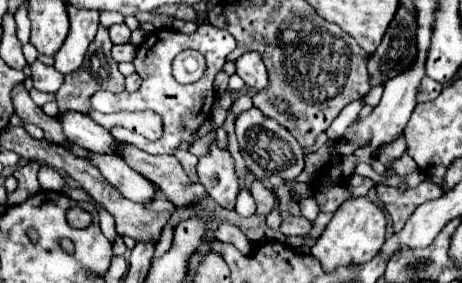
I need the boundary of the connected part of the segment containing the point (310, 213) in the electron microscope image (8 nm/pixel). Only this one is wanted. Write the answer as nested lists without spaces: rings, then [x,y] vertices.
[[[306,197],[306,199],[300,199],[300,211],[302,211],[302,215],[306,219],[314,221],[318,217],[318,213],[320,213],[320,207],[318,207],[314,197]]]

